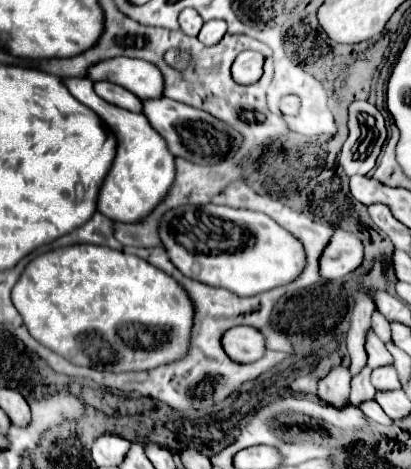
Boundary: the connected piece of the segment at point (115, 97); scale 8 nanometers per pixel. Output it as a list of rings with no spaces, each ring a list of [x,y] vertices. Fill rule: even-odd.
[[[99,81],[99,83],[95,83],[95,93],[117,107],[123,107],[123,109],[133,111],[133,113],[143,113],[143,101],[139,97],[135,97],[131,91],[119,87],[115,83]]]

